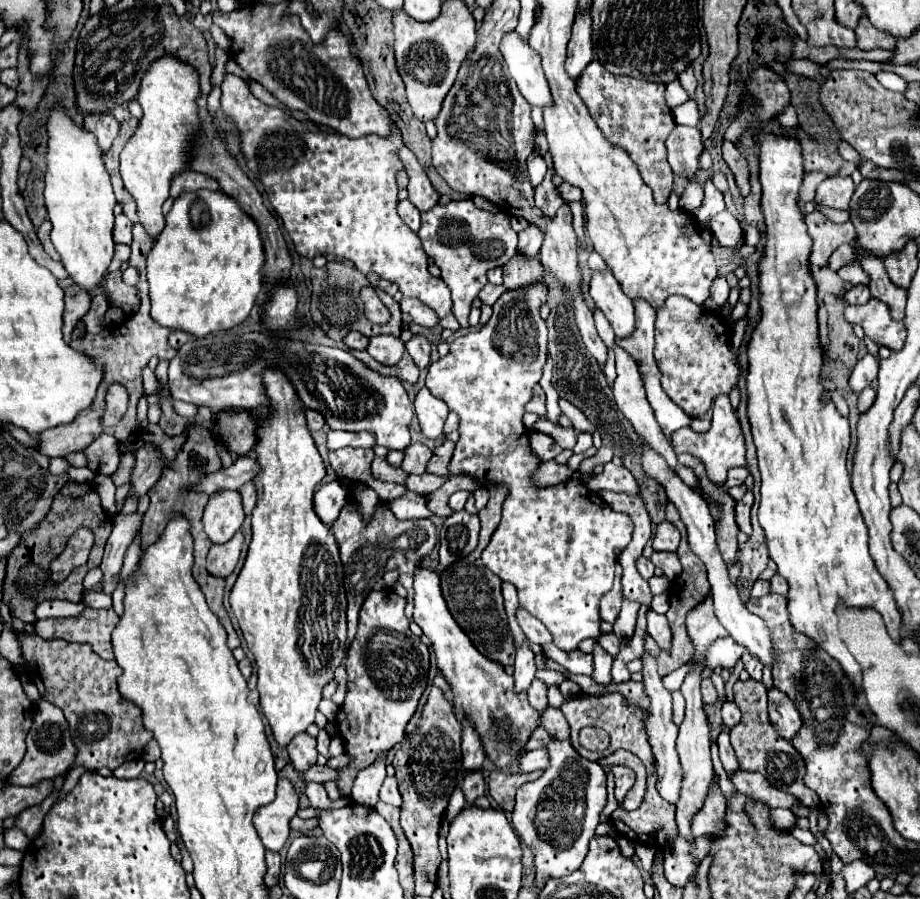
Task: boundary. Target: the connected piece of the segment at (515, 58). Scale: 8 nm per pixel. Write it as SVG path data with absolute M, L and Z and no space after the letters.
M506 34L500 44L500 52L508 64L510 76L516 80L520 94L530 106L548 108L552 106L550 86L540 66L538 54L516 34Z

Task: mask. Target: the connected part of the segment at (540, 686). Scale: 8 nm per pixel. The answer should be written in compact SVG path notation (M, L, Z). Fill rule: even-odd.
M534 678L532 684L530 684L530 688L528 688L528 700L530 700L530 704L538 712L544 712L546 704L548 704L548 700L546 700L546 688L548 686L542 680L538 680L538 678Z

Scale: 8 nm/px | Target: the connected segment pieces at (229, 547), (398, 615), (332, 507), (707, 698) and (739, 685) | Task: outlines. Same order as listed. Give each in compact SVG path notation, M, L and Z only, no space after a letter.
M238 530L228 542L214 544L208 552L208 564L206 564L210 574L226 578L234 570L234 566L240 558L242 544L244 544L244 532L242 530Z
M392 588L370 592L360 610L356 638L344 658L348 670L348 694L336 714L336 726L346 740L344 754L350 762L336 770L336 786L342 796L350 796L352 782L360 770L372 766L380 754L404 740L406 722L412 718L426 688L430 654L422 640L410 632L404 608L406 600Z
M340 480L322 484L314 494L314 510L328 526L338 518L346 502L348 502L348 490Z
M710 678L702 680L702 700L704 700L704 704L714 704L716 698L718 698L718 694L716 694L716 688L710 682Z
M752 678L746 682L738 680L734 684L734 702L738 704L738 708L742 712L742 720L740 720L740 724L736 724L730 730L730 742L732 742L732 748L740 762L740 768L746 772L760 772L762 776L766 776L766 780L772 786L784 788L786 792L794 794L800 800L808 798L808 808L818 808L820 798L816 798L816 794L812 794L812 790L808 790L804 786L804 774L806 774L804 758L788 740L784 740L780 734L776 734L776 730L768 718L764 684L756 682Z

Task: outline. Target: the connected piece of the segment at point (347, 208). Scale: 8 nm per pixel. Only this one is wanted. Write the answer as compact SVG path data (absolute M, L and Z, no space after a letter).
M228 74L222 82L222 112L224 116L228 116L234 126L238 128L240 132L240 148L242 148L242 154L244 154L244 160L246 160L246 166L252 174L256 174L256 178L262 182L266 194L268 194L268 200L274 208L274 212L282 218L282 224L286 228L286 232L290 234L292 242L294 242L294 250L302 256L302 258L314 258L314 256L322 256L322 254L332 254L332 256L338 256L342 260L350 260L360 272L368 274L368 272L376 272L382 280L390 280L390 282L396 282L400 286L400 292L406 296L406 298L418 298L420 302L424 302L428 308L432 308L436 312L438 318L446 318L450 312L452 312L452 296L450 296L450 290L448 286L440 280L440 278L434 278L430 272L428 272L428 256L424 254L422 250L422 244L420 244L420 238L408 230L408 226L404 226L404 222L400 220L400 216L396 214L396 204L398 204L398 186L396 186L396 174L400 170L404 170L404 164L398 156L400 148L404 148L404 142L402 142L402 134L398 130L398 126L394 124L392 120L392 130L388 136L376 136L376 134L368 134L368 136L362 136L362 138L356 138L356 140L350 140L338 132L326 132L322 128L318 128L314 122L300 122L296 120L294 116L290 116L288 112L280 110L280 108L274 108L274 106L266 106L262 104L260 100L256 100L252 96L252 92L248 90L248 86L244 84L242 78L238 76L232 76Z

